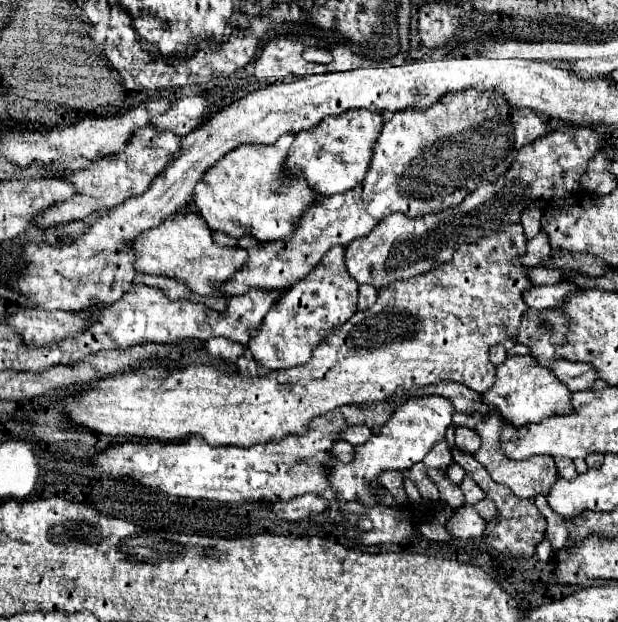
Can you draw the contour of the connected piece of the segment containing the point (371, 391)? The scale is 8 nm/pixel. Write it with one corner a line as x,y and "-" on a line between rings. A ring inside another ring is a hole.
515,223
499,235
491,235
491,239
481,239
479,243
471,243
471,247
459,247
449,263
443,263
421,277
391,283
391,287
379,291
373,307
357,311
343,327
331,331
331,337
315,349
307,367
271,371
257,379
241,377
237,373
229,375
215,367
147,367
101,379
87,387
81,395
57,405
65,409
77,425
105,435
159,441
181,441
185,437
199,435
211,443
211,447
251,447
255,443
281,441
289,435
305,435
315,417
343,405
389,401
399,393
411,393
441,381
463,383
485,393
497,381
495,365
489,361
489,347
505,343
505,339
517,341
521,319
529,309
523,295
535,287
535,283
529,279
529,269
521,263
525,251
527,237
521,223

